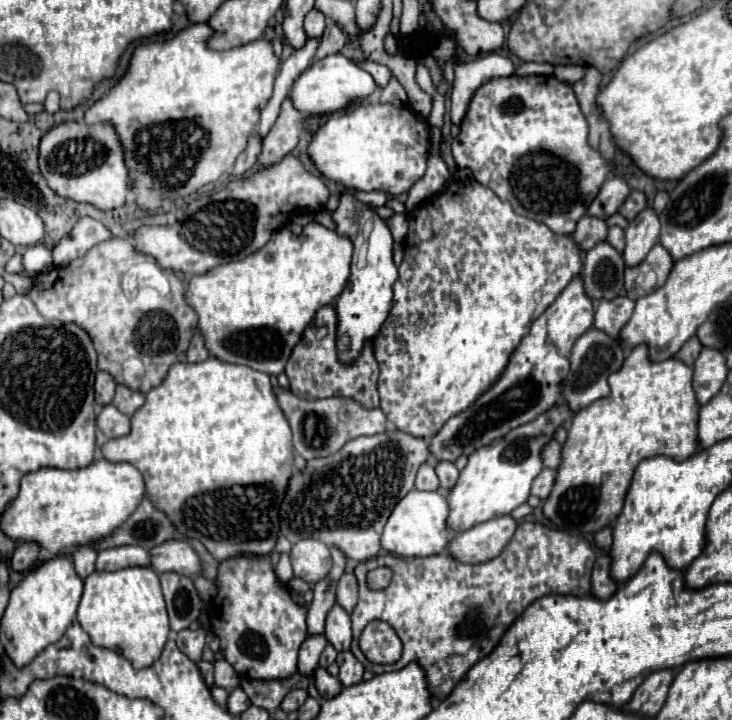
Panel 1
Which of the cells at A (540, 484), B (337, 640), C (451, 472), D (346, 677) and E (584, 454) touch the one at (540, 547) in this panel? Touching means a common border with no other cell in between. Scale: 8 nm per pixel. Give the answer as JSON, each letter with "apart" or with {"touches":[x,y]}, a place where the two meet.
{"A":"apart","B":{"touches":[351,632]},"C":"apart","D":{"touches":[357,659]},"E":{"touches":[564,531]}}

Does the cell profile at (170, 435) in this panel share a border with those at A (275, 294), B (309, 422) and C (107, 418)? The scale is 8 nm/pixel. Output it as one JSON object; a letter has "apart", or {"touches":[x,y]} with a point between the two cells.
{"A":{"touches":[240,364]},"B":{"touches":[285,419]},"C":{"touches":[122,435]}}

